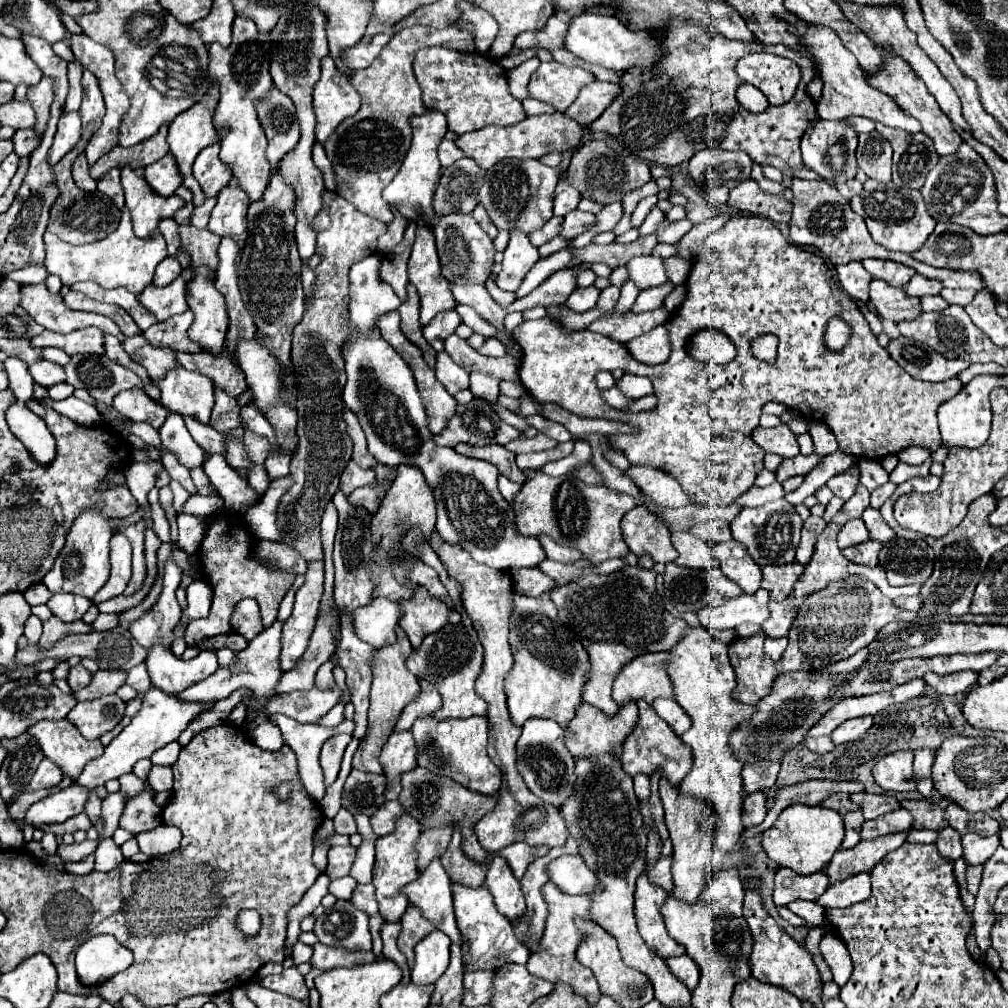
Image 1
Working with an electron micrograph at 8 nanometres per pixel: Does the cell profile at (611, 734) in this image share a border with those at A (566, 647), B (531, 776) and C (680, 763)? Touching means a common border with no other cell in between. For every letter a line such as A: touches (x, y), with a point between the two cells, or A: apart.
A: touches (574, 715)
B: touches (566, 745)
C: touches (634, 723)

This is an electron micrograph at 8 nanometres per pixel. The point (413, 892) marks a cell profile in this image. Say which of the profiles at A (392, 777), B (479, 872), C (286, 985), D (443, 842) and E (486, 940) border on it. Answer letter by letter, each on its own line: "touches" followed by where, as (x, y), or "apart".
A: apart
B: touches (445, 870)
C: apart
D: touches (429, 864)
E: touches (454, 914)

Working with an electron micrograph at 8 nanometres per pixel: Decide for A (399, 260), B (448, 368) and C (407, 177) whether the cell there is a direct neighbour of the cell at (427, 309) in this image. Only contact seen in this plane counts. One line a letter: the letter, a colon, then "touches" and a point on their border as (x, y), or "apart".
A: touches (409, 256)
B: apart
C: touches (424, 221)

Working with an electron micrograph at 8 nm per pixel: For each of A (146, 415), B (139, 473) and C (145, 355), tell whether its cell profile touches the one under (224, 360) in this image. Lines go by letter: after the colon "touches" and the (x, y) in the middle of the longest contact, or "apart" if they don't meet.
A: apart
B: apart
C: touches (175, 359)

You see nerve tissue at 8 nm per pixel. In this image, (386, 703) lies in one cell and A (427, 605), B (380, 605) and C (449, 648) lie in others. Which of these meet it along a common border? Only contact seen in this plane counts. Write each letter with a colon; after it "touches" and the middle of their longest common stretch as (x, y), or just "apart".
A: touches (406, 635)
B: touches (392, 643)
C: touches (408, 667)

